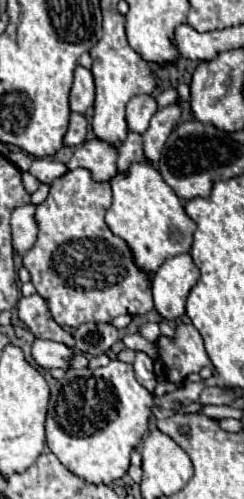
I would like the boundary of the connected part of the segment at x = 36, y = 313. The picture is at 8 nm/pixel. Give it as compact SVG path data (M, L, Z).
M35 293L29 297L21 297L17 309L19 309L19 319L31 329L31 333L35 333L35 337L59 341L69 347L75 345L75 339L71 337L71 333L67 333L49 315L49 303L45 303L45 299L41 299L41 295Z

